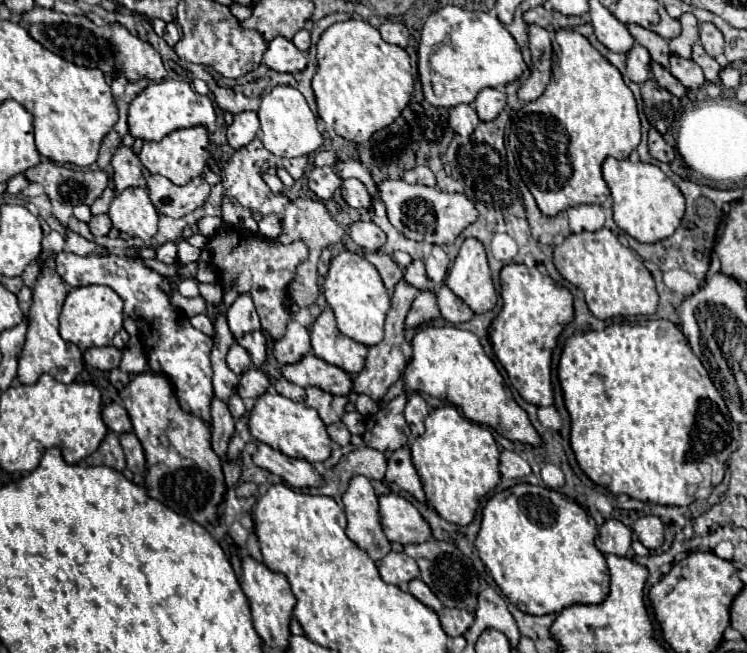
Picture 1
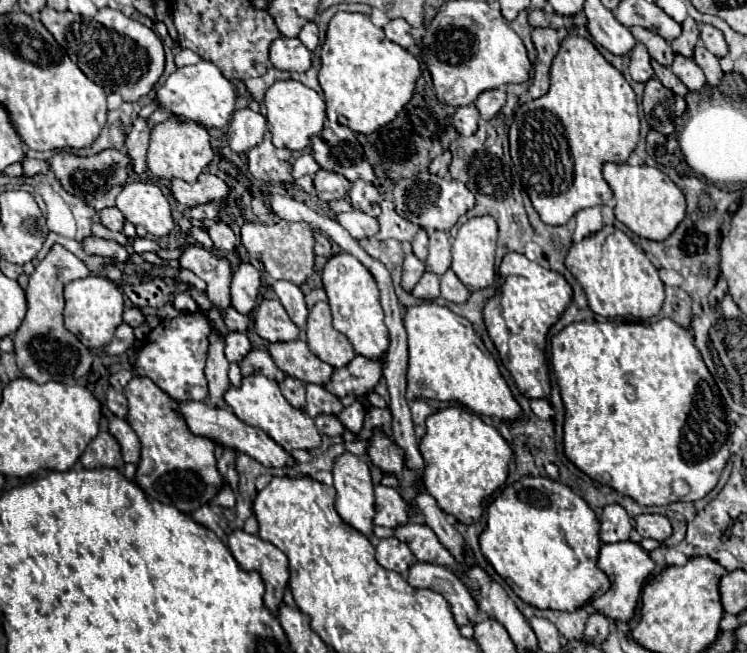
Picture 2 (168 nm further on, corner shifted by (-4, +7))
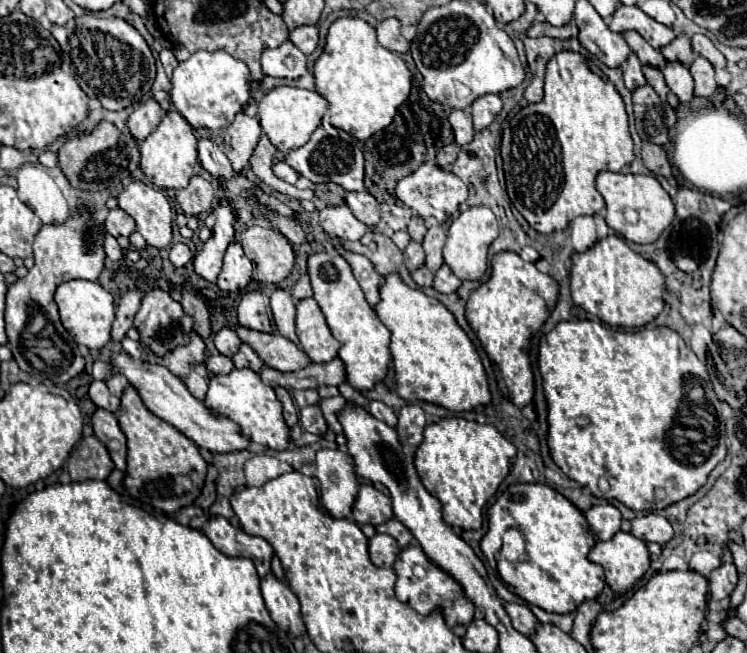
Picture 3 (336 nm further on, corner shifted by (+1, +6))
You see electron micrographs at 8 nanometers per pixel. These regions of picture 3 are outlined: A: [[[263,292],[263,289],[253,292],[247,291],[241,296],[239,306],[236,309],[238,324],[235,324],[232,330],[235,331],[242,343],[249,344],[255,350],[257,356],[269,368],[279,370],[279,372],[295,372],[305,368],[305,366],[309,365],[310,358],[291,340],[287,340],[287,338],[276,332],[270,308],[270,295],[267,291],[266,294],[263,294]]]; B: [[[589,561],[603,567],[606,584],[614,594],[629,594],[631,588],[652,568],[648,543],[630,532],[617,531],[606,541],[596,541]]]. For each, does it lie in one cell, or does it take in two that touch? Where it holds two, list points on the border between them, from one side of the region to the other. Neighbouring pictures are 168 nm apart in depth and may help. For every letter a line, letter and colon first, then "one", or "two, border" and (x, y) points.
A: two, border (238, 324), (259, 331), (275, 331)
B: one

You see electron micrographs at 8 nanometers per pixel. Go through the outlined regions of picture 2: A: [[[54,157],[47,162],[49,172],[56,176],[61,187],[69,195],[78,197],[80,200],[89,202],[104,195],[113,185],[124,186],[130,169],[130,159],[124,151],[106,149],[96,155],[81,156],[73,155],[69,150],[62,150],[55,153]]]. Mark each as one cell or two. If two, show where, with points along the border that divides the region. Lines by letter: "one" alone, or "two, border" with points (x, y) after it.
A: one

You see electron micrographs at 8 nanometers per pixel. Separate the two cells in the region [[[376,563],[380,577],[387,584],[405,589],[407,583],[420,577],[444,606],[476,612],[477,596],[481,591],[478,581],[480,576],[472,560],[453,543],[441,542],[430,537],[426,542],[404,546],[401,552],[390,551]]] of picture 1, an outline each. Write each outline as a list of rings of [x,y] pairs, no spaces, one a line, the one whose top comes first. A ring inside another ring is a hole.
[[[430,537],[426,542],[404,546],[403,552],[415,561],[420,572],[420,579],[430,587],[430,590],[444,606],[476,612],[477,596],[481,591],[481,585],[478,581],[480,576],[475,570],[472,560],[456,545]]]
[[[390,551],[376,563],[380,577],[387,584],[394,584],[405,589],[407,583],[420,576],[418,565],[411,556],[406,555],[403,551]]]

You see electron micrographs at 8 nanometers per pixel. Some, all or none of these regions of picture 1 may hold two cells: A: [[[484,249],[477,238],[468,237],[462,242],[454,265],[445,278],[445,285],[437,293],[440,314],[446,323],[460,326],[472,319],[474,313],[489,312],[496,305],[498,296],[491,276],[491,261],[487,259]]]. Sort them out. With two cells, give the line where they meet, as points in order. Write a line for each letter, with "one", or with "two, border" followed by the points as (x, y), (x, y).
A: two, border (445, 285), (460, 298), (475, 312)

